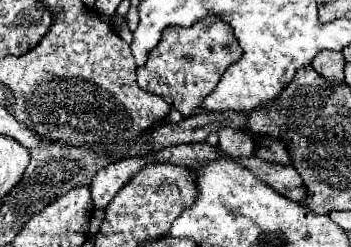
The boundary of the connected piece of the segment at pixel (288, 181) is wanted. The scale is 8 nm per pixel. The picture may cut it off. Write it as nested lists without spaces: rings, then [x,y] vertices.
[[[257,156],[253,158],[243,158],[237,160],[243,166],[247,166],[253,174],[257,174],[261,180],[265,180],[271,188],[279,190],[283,196],[295,202],[305,202],[307,200],[307,188],[301,182],[299,172],[293,166],[281,166],[281,164],[271,164],[265,162]]]

